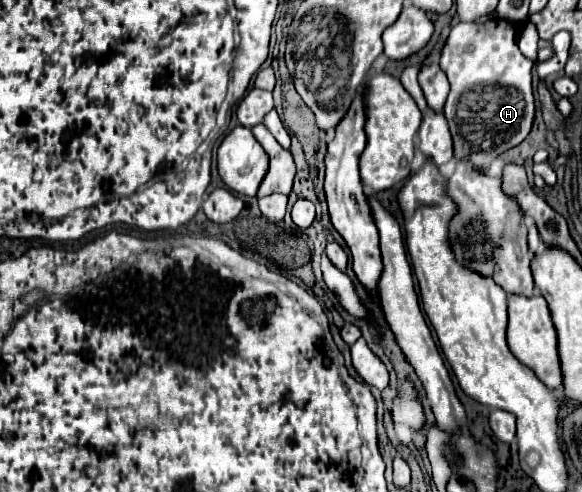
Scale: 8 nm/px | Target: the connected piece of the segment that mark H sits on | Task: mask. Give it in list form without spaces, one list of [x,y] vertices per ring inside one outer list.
[[[494,18],[482,24],[464,24],[458,22],[452,26],[448,36],[448,46],[444,46],[444,54],[440,56],[440,68],[446,72],[450,82],[450,96],[446,100],[444,116],[450,124],[454,142],[456,142],[456,158],[472,158],[476,166],[490,166],[490,162],[502,152],[518,146],[532,130],[534,122],[534,92],[532,92],[532,60],[528,60],[516,46],[518,26],[514,22]]]

